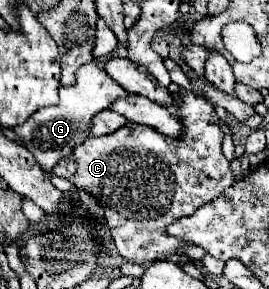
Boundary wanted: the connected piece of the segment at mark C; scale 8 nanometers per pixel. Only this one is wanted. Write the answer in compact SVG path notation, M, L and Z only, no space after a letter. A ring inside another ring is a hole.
M186 90L180 94L178 100L180 100L178 118L186 130L182 138L172 140L152 128L130 122L114 134L100 136L100 138L88 138L84 144L74 148L72 158L76 160L77 171L73 176L66 170L66 160L60 160L60 164L52 170L56 176L71 180L77 188L96 196L96 200L104 208L106 226L110 230L110 236L114 240L118 254L134 264L170 260L176 254L176 250L182 246L182 242L176 238L170 238L164 232L166 226L176 222L182 216L194 214L194 210L212 202L216 196L224 192L224 188L228 188L234 182L230 162L222 154L224 134L218 126L218 116L214 112L214 106L206 98L196 98L192 92L186 92Z

